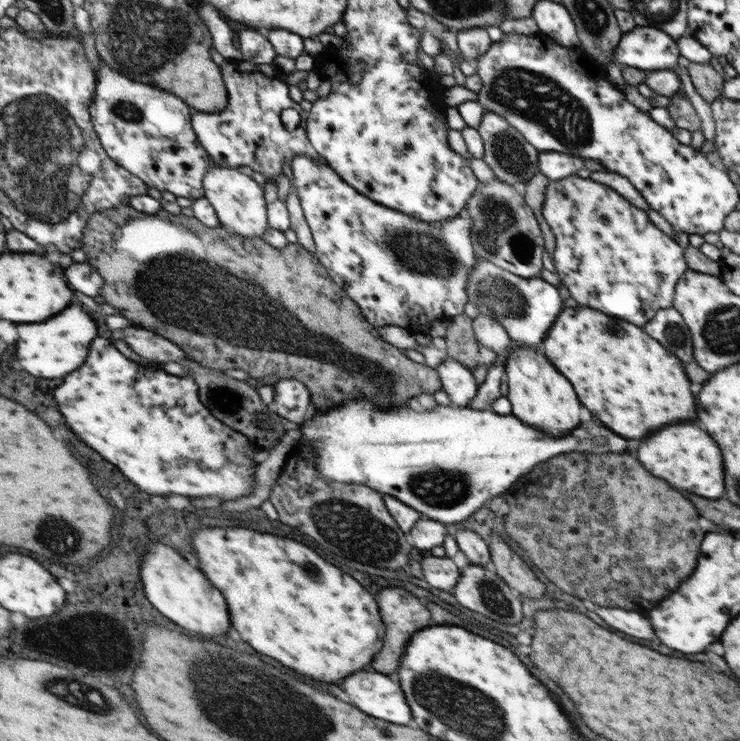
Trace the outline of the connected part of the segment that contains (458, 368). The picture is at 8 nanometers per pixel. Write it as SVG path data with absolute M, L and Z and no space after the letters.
M449 357L440 362L435 369L442 382L443 392L447 394L450 402L459 407L469 404L478 388L475 378L471 376L471 370Z

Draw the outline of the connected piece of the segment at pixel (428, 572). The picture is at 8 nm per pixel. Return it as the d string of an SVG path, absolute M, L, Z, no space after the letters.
M422 557L420 560L423 580L439 590L445 590L453 594L453 585L458 579L458 569L448 557Z

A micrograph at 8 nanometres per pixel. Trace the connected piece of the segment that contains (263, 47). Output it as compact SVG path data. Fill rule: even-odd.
M245 28L237 34L239 40L239 50L243 54L241 62L253 63L257 65L271 65L276 58L275 49L271 43L267 42L259 32L253 28Z

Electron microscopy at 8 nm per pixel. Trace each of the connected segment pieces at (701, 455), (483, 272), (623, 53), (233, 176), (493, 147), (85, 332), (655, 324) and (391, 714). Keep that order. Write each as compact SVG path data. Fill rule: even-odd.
M693 422L667 424L651 432L651 436L645 436L639 442L637 456L653 476L667 480L667 484L673 484L673 488L683 488L701 498L719 498L723 492L721 454L715 442Z
M476 259L475 267L471 268L471 276L467 280L467 300L476 306L478 314L493 316L510 339L530 347L539 347L545 337L545 330L561 310L561 296L557 287L540 277L519 277L510 273L501 267L497 268L489 260Z
M635 26L631 32L623 34L619 48L613 50L613 64L641 71L673 70L679 58L675 42L661 29L649 26Z
M215 164L209 168L202 179L202 187L205 189L207 202L213 207L217 220L223 226L231 228L233 235L241 236L244 239L261 238L267 230L265 220L265 201L261 188L247 178L241 171L233 170L229 166Z
M489 111L484 113L476 128L483 144L481 160L493 171L495 178L509 185L515 182L528 182L534 174L534 166L538 166L538 150L529 145L514 129L503 117Z
M81 304L67 308L59 316L41 322L41 324L21 324L17 340L15 364L21 370L37 376L37 378L65 378L69 372L77 370L89 356L89 346L98 337L97 324L93 318L81 308Z
M673 306L659 310L651 319L651 324L645 324L643 328L647 328L647 332L663 344L663 348L671 348L673 356L679 356L683 362L693 362L687 326L683 324L681 313Z
M369 670L369 672L355 672L343 680L339 686L349 700L361 712L376 719L390 721L391 724L407 724L413 714L406 698L401 698L401 688L391 678L383 673Z

